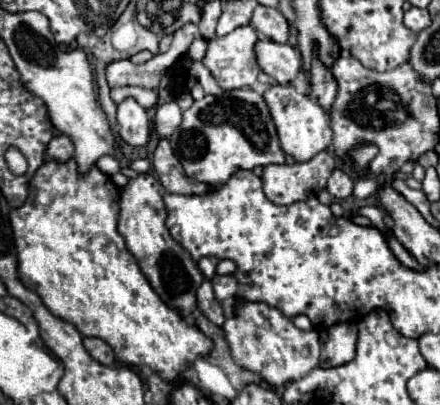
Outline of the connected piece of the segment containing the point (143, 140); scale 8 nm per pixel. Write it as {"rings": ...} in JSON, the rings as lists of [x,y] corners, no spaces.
{"rings":[[[125,98],[117,106],[119,136],[131,146],[145,146],[151,136],[147,110],[141,108],[133,98]]]}

